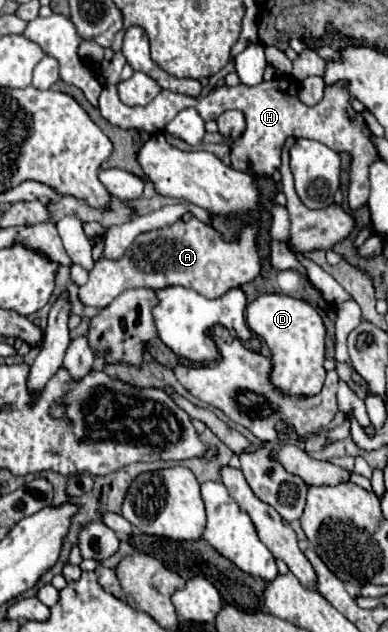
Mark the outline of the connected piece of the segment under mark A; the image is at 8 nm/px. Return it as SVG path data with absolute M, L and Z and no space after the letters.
M196 217L188 221L180 219L180 223L168 225L164 229L142 233L126 251L124 259L96 261L88 283L78 289L78 299L86 307L104 309L126 289L164 289L172 285L182 285L208 299L216 299L226 291L242 287L244 283L258 277L260 257L256 253L256 233L258 225L248 225L240 231L236 241L228 243L214 227L200 223Z

